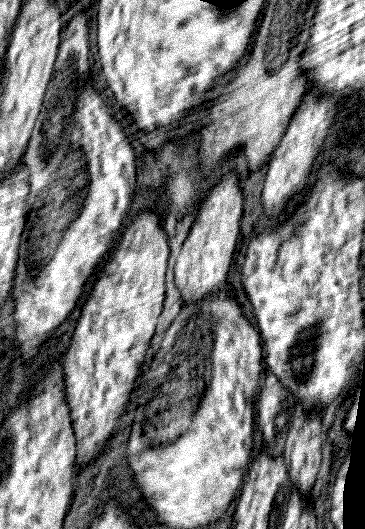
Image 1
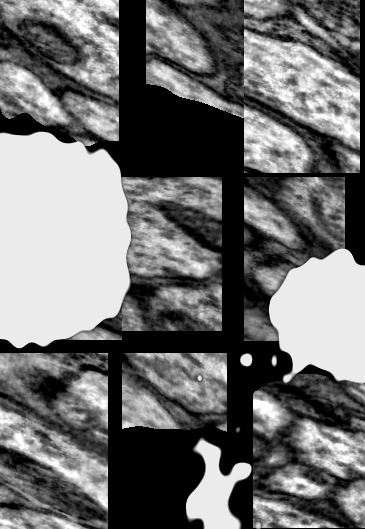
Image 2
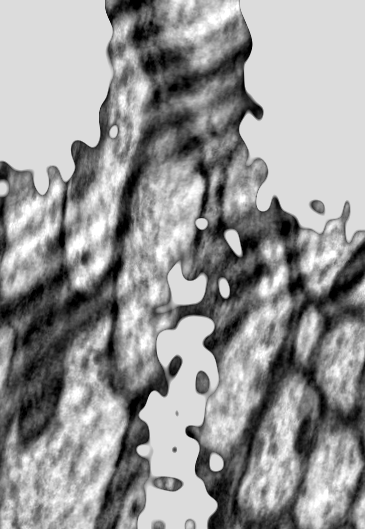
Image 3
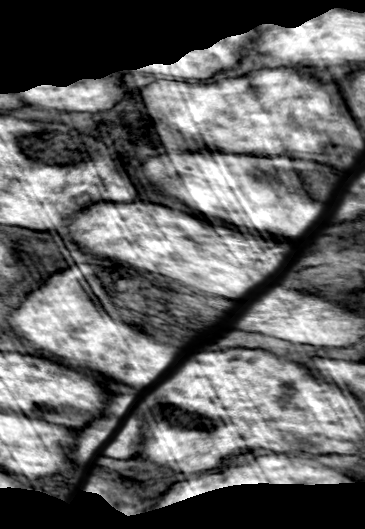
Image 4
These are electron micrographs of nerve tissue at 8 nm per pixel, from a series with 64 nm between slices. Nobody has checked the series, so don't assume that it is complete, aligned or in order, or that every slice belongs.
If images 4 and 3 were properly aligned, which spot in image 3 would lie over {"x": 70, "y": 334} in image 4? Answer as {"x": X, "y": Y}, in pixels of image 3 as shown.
{"x": 232, "y": 398}

